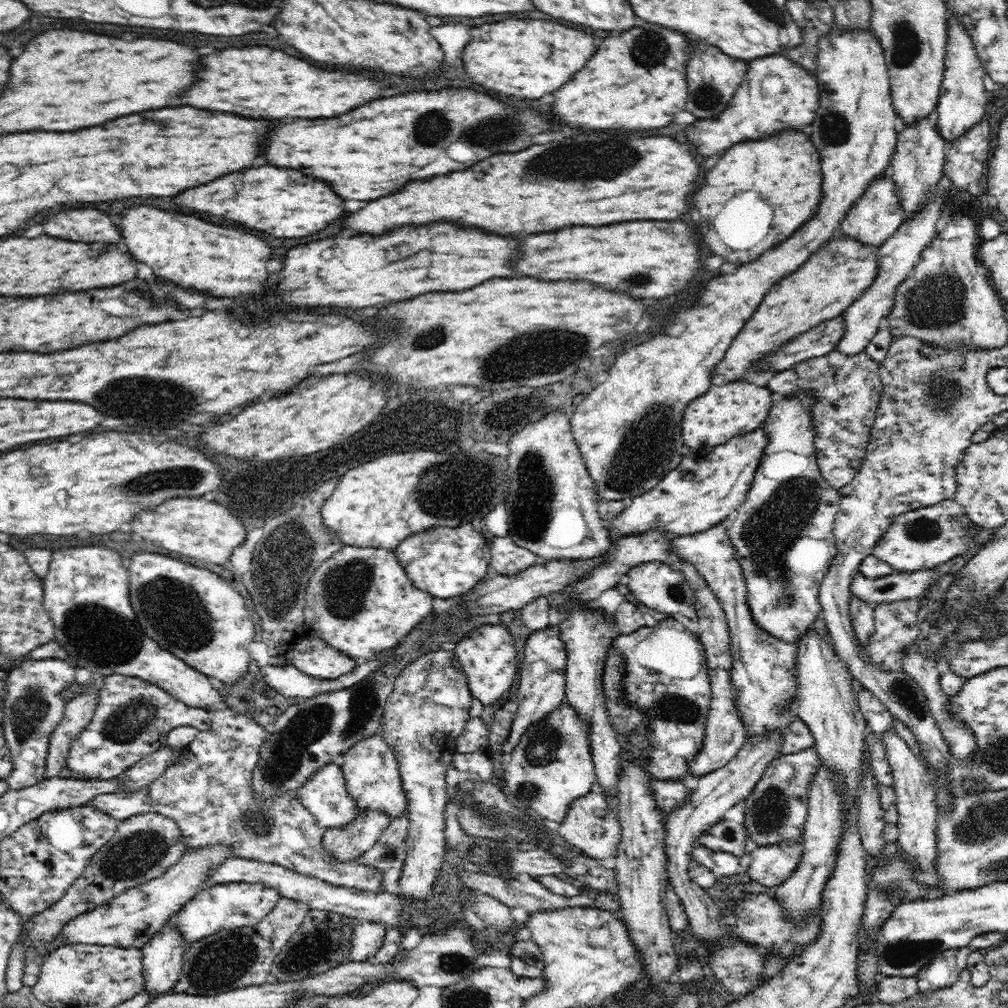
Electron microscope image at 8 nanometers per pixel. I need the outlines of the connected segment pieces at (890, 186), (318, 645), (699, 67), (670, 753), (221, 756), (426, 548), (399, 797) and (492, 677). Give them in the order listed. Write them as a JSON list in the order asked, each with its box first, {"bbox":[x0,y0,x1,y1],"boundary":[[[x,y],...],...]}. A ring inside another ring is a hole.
[{"bbox":[839,172,904,248],"boundary":[[[888,172],[868,186],[864,196],[850,208],[848,214],[840,223],[839,230],[845,238],[852,238],[863,244],[874,245],[879,248],[888,238],[892,238],[897,233],[904,221],[902,204],[899,196],[897,196],[891,173]]]},{"bbox":[291,636,359,679],"boundary":[[[303,636],[292,648],[291,654],[294,667],[304,675],[320,679],[336,679],[349,674],[359,663],[318,636]]]},{"bbox":[686,42,748,118],"boundary":[[[696,42],[692,56],[688,60],[688,104],[686,110],[692,112],[696,118],[714,118],[718,116],[734,96],[736,88],[740,86],[742,78],[746,76],[748,64],[744,60],[736,60],[726,56],[714,46],[706,46]]]},{"bbox":[613,617,711,782],"boundary":[[[674,617],[658,621],[655,626],[643,626],[634,632],[615,634],[613,644],[624,659],[624,690],[622,697],[636,706],[648,720],[647,773],[652,779],[683,782],[691,777],[688,767],[700,752],[707,728],[711,702],[711,681],[708,673],[707,655],[699,635],[689,630]]]},{"bbox":[148,706,384,892],"boundary":[[[227,706],[213,708],[210,714],[210,728],[200,731],[196,738],[182,749],[182,754],[174,766],[168,767],[163,776],[149,786],[148,797],[152,801],[152,810],[176,821],[184,835],[186,850],[213,844],[228,845],[232,849],[232,856],[265,863],[278,863],[286,869],[340,887],[348,886],[370,892],[384,891],[380,871],[358,863],[358,860],[337,862],[323,849],[321,840],[326,828],[322,828],[317,823],[311,812],[299,802],[296,796],[279,793],[274,801],[256,797],[252,787],[252,776],[254,776],[254,767],[258,762],[261,746],[265,743],[268,734],[264,727],[246,715],[234,713]]]},{"bbox":[396,524,490,598],"boundary":[[[462,524],[458,528],[438,526],[438,528],[428,528],[424,532],[408,536],[398,546],[396,556],[416,588],[430,592],[436,598],[452,598],[472,591],[474,586],[486,576],[490,563],[488,546],[488,542],[482,538],[480,532],[472,528],[472,524]],[[484,546],[486,546],[486,552],[484,552]]]},{"bbox":[340,734,408,819],"boundary":[[[372,734],[356,742],[344,756],[340,766],[346,782],[349,796],[354,798],[359,810],[369,809],[385,812],[392,819],[407,816],[408,800],[403,790],[403,781],[398,770],[398,761],[394,751],[388,746],[382,735]]]},{"bbox":[449,623,520,707],"boundary":[[[486,623],[472,629],[467,637],[455,646],[449,646],[456,650],[456,656],[460,658],[460,664],[468,676],[468,686],[474,698],[478,698],[484,707],[490,707],[498,698],[502,698],[505,692],[510,692],[514,679],[520,668],[516,660],[516,646],[506,624]]]}]

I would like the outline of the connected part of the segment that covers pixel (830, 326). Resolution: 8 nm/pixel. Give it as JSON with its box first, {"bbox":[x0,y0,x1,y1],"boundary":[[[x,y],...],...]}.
{"bbox":[757,316,844,372],"boundary":[[[844,316],[820,322],[808,332],[784,343],[774,352],[762,357],[757,364],[765,372],[784,371],[803,360],[827,355],[844,336]]]}

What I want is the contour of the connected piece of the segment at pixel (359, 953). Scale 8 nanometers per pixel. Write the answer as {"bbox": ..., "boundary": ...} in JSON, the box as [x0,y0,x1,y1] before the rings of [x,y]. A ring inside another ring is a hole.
{"bbox":[349,922,386,960],"boundary":[[[358,922],[350,938],[349,960],[372,960],[375,952],[378,952],[379,946],[384,942],[386,932],[386,927],[382,923]]]}

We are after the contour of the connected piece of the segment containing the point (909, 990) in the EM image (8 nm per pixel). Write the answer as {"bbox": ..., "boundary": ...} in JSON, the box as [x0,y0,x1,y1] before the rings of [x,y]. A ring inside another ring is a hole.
{"bbox":[876,976,919,1004],"boundary":[[[876,976],[877,998],[884,1004],[902,1002],[919,992],[917,976]]]}

